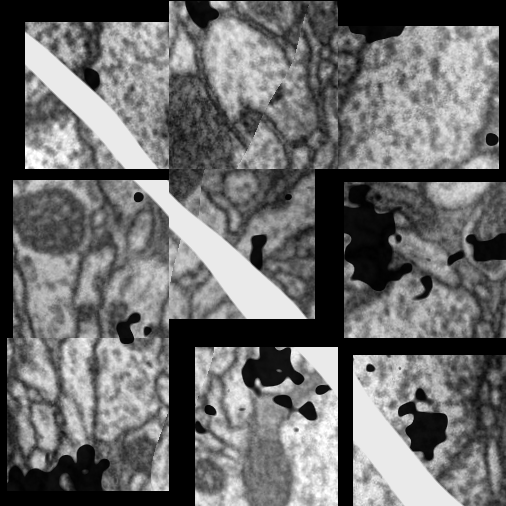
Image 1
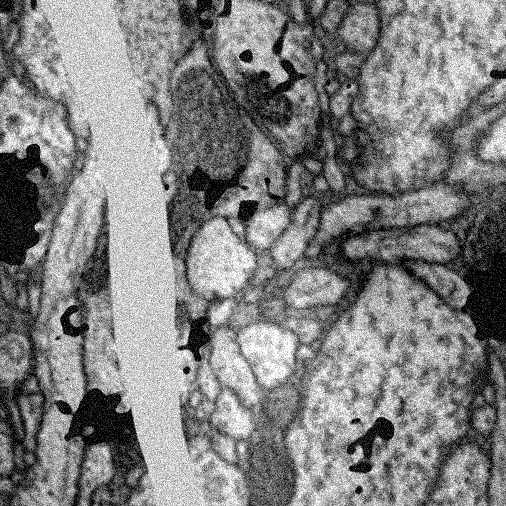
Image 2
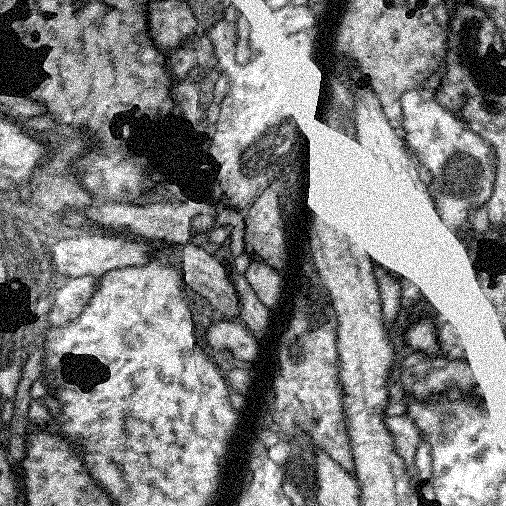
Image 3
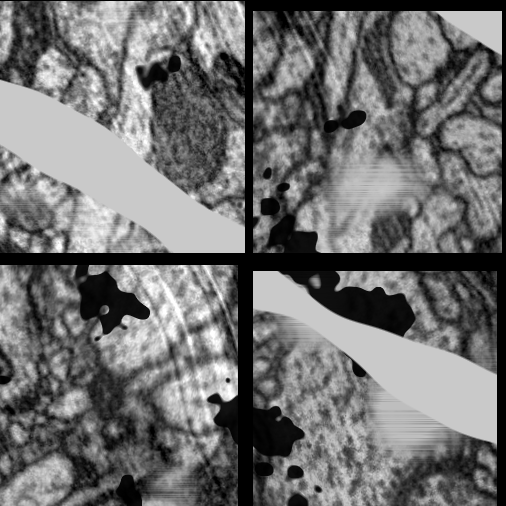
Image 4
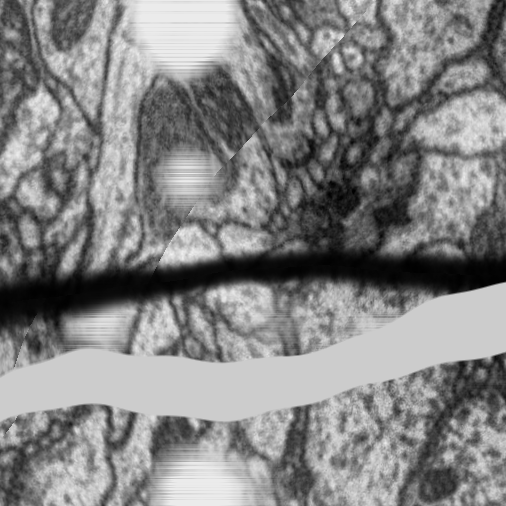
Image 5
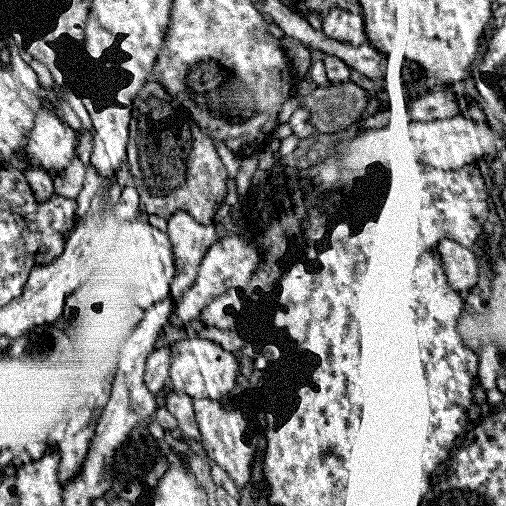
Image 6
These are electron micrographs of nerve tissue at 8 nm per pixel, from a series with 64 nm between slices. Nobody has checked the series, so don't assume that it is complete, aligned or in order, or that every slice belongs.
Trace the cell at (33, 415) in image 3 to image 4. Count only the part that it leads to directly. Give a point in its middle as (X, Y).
(441, 452)

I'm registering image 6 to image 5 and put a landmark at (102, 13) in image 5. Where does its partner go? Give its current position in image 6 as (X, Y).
(77, 3)

